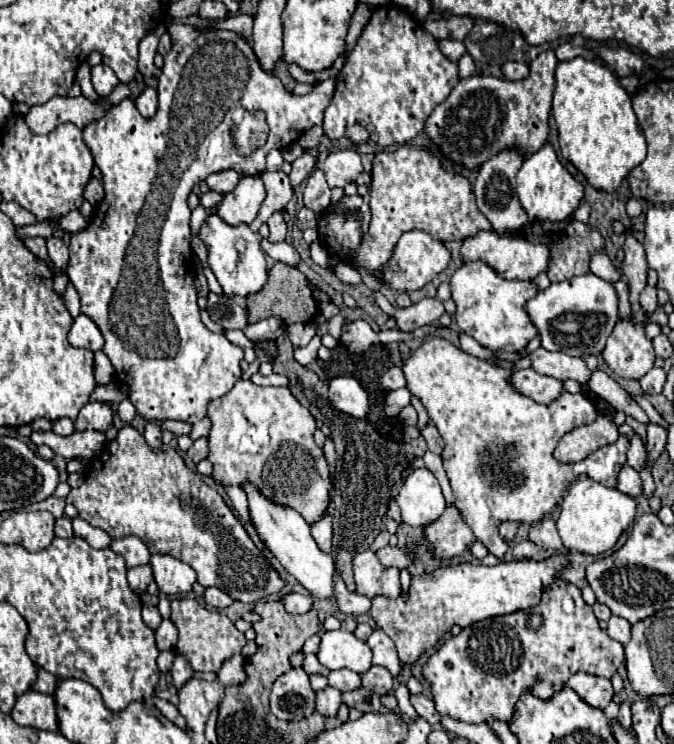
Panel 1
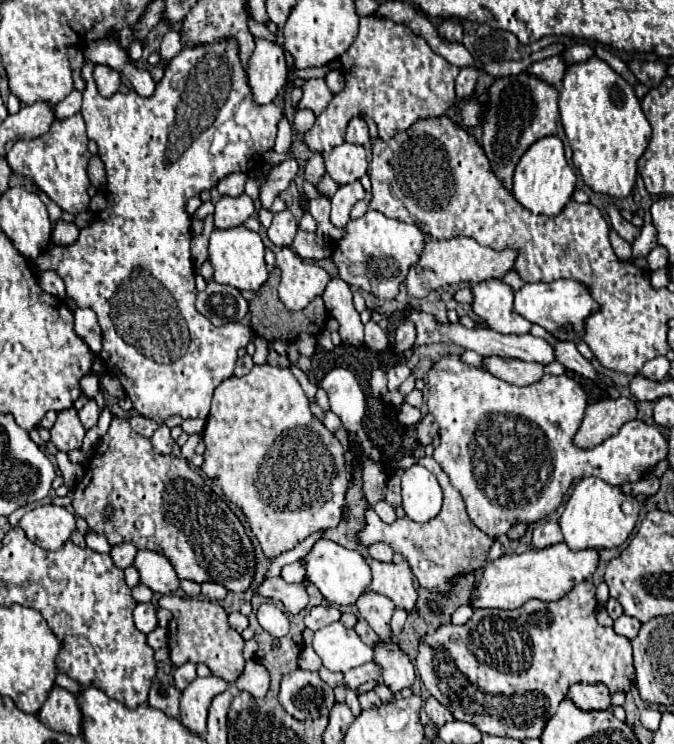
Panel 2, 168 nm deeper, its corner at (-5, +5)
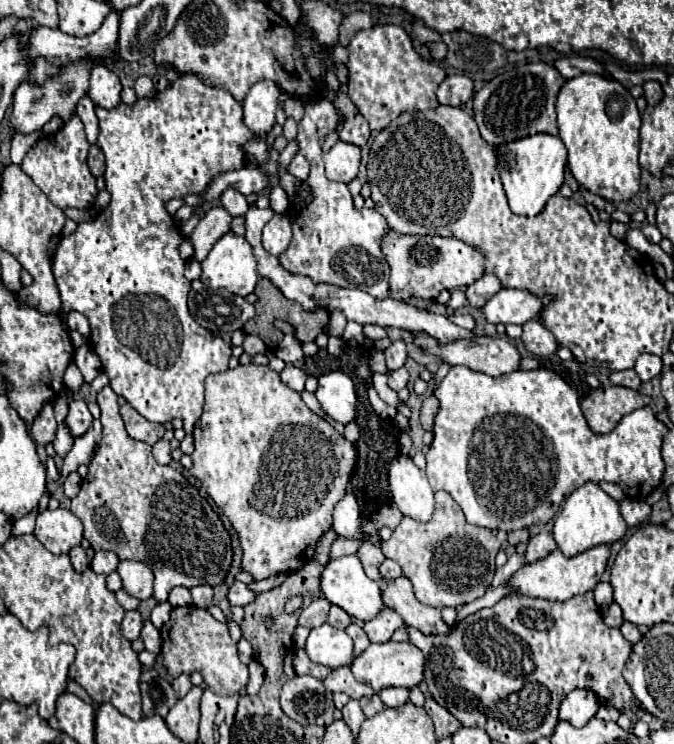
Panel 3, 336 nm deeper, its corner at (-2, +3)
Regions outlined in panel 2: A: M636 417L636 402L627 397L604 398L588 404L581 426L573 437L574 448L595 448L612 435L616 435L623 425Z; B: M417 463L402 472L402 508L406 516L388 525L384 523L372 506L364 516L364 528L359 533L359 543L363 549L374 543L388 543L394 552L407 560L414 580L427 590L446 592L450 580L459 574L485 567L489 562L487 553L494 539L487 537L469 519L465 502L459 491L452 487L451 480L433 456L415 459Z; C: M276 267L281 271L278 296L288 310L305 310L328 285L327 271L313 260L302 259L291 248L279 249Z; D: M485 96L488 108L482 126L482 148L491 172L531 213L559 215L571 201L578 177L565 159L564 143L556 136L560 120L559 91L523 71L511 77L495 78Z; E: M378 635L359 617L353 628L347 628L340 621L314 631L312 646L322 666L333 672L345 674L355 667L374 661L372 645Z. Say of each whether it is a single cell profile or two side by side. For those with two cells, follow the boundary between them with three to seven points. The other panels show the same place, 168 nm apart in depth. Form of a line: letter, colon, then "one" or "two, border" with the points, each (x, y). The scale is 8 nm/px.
A: one
B: two, border (417, 463), (436, 478), (442, 491), (442, 505), (440, 511), (425, 522), (406, 516)
C: one
D: two, border (555, 134), (548, 134), (539, 138), (520, 157), (512, 174), (511, 192)
E: two, border (353, 628), (356, 634), (371, 647)

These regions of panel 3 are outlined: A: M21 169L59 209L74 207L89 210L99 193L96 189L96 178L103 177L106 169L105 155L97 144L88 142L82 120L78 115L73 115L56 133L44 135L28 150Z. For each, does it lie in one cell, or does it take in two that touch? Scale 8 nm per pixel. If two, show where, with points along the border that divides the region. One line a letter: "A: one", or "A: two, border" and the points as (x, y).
A: two, border (91, 144), (88, 147), (86, 162), (87, 167), (95, 178)

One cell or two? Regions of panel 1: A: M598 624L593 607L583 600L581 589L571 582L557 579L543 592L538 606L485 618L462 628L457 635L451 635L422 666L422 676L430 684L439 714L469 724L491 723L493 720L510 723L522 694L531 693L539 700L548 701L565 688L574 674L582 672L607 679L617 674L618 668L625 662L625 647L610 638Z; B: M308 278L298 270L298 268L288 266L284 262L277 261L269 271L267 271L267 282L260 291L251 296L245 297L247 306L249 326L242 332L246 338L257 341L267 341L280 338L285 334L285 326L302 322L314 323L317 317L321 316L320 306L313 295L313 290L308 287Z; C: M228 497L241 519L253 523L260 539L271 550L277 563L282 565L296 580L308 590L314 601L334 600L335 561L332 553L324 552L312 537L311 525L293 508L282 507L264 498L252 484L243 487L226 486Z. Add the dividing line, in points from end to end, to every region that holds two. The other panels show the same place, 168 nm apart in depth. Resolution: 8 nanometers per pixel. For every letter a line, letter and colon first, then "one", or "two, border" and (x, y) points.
A: one
B: two, border (249, 324), (265, 317), (274, 316), (285, 325)
C: two, border (243, 487), (248, 505), (252, 522)

